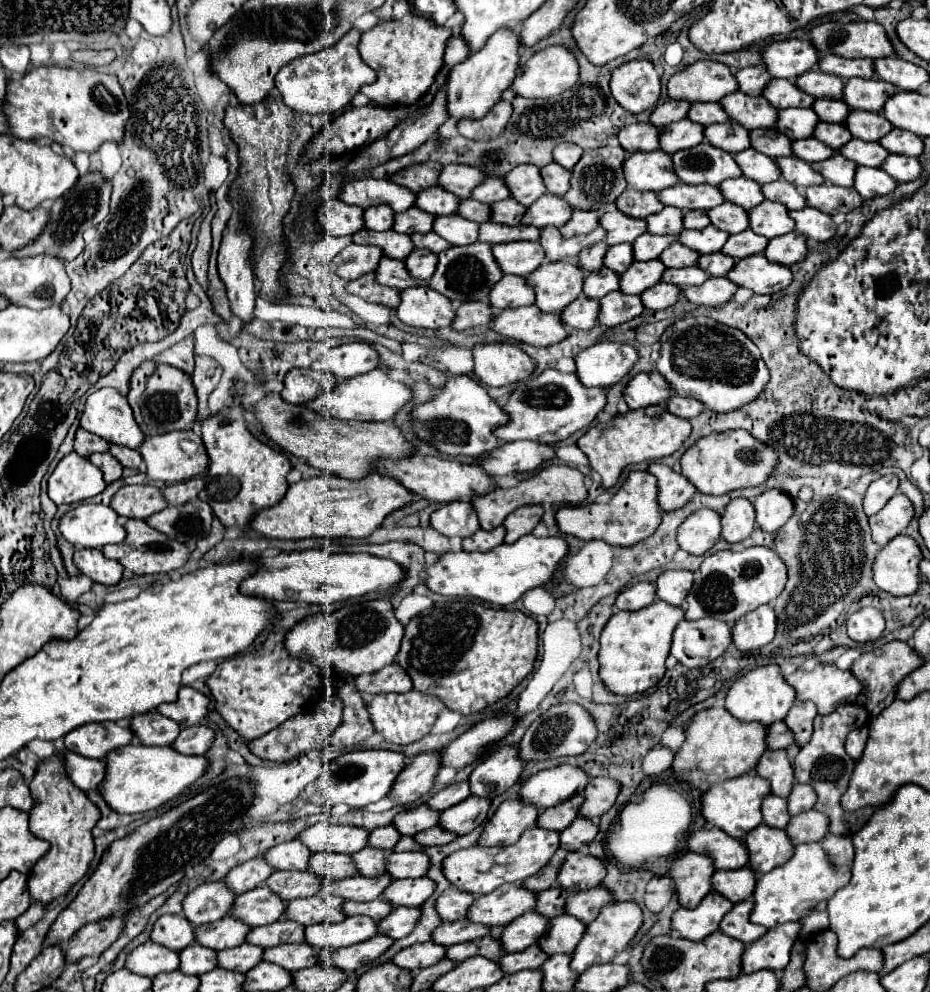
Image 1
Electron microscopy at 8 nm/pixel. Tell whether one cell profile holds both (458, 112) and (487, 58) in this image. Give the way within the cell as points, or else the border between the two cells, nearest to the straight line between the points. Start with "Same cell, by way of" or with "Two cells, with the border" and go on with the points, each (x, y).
Same cell, by way of (472, 84)

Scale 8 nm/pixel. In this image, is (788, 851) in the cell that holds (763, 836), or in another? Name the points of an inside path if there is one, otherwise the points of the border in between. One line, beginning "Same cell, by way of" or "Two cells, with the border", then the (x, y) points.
Same cell, by way of (768, 833)

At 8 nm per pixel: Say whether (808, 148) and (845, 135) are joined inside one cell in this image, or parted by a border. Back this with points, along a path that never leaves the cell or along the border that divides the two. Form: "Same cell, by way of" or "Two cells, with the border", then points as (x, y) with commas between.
Two cells, with the border (814, 136), (816, 137), (816, 139), (820, 139), (820, 141), (823, 141), (823, 144), (826, 144), (828, 147), (834, 149), (834, 151), (839, 151)

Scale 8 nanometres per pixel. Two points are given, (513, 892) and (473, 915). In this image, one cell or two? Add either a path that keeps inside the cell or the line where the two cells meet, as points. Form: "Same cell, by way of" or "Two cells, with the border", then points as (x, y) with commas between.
Same cell, by way of (490, 918)

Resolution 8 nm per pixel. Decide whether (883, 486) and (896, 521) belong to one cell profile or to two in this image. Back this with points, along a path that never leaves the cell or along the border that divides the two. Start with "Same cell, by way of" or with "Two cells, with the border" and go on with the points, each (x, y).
Two cells, with the border (869, 518), (872, 515), (876, 515), (899, 492)

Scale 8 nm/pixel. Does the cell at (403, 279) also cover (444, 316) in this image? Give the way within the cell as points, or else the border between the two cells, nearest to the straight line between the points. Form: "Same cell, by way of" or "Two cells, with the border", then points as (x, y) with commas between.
Two cells, with the border (400, 290), (406, 290), (408, 287), (429, 286)

